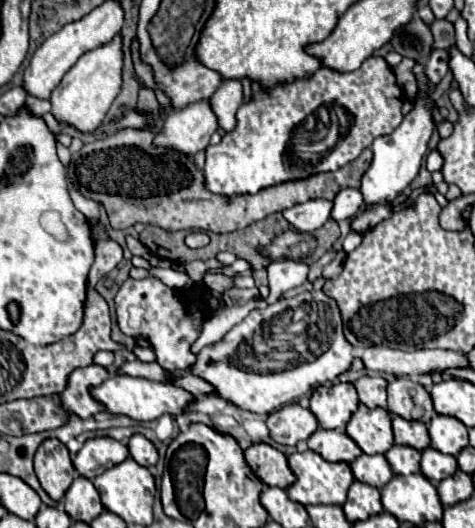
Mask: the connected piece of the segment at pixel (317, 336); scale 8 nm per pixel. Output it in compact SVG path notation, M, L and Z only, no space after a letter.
M305 291L265 309L253 309L221 341L203 347L187 373L213 385L213 399L265 415L333 381L349 367L351 345L343 337L339 307L323 291Z

